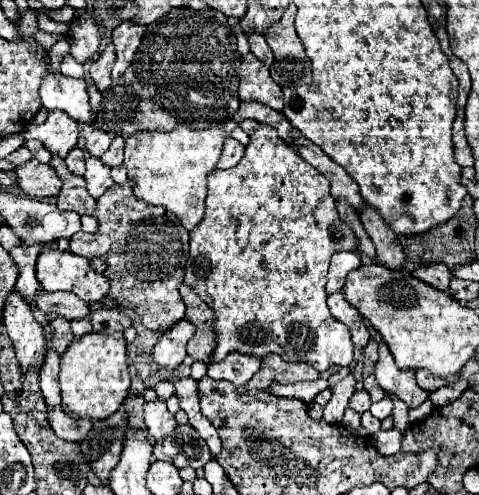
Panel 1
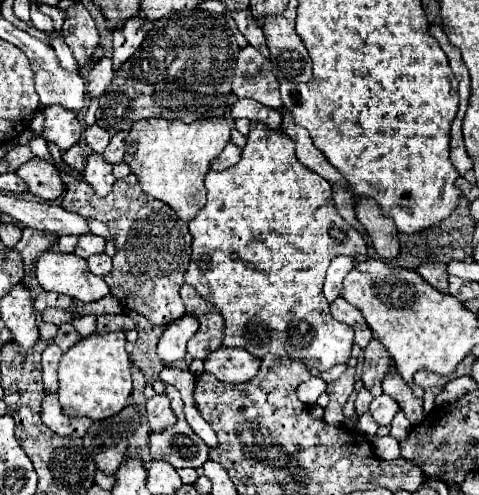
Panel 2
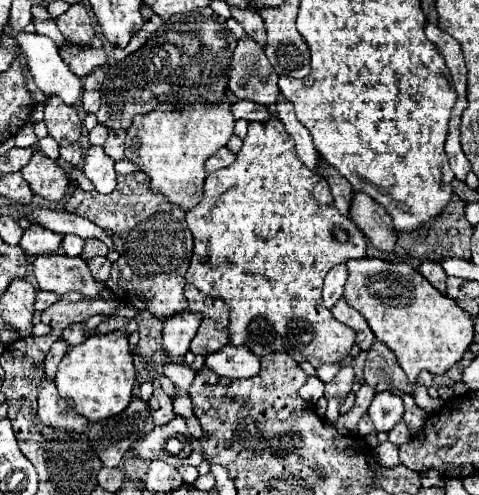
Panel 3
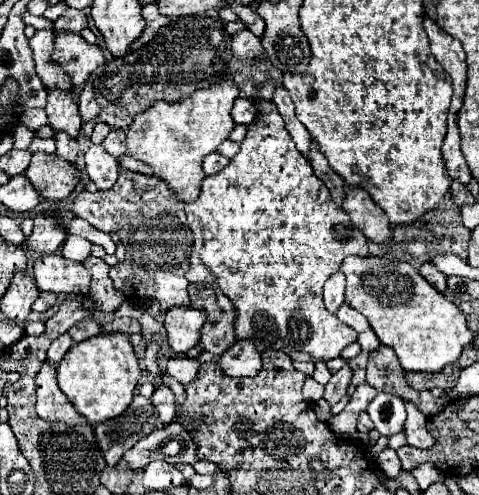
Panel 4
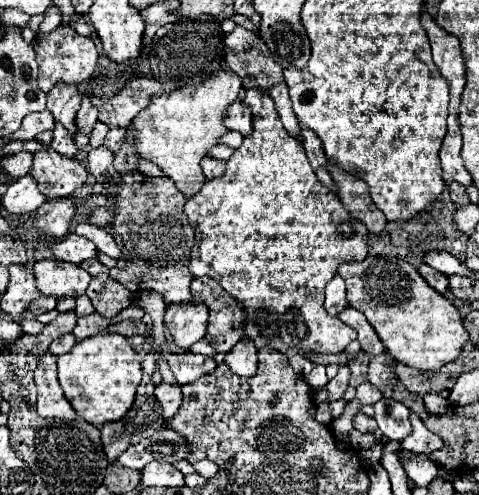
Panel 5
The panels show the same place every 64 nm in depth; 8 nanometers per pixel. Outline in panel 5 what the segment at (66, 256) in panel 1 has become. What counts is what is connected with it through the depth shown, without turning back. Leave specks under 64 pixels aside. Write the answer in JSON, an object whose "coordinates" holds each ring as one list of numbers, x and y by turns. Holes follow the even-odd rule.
{"coordinates":[[40,260,34,264,34,276,38,282,38,290,44,296,54,298,78,298,86,292,90,284,88,272,74,264,60,264,52,260]]}

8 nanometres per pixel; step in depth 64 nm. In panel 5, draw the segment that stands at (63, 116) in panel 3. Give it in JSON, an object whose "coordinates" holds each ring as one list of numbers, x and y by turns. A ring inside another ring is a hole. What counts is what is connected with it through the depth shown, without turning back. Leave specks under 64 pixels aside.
{"coordinates":[[58,82,50,92,48,92,48,110,52,112,54,120,60,122,70,134,76,132,76,112,80,108,82,94,78,92,76,84,66,84]]}

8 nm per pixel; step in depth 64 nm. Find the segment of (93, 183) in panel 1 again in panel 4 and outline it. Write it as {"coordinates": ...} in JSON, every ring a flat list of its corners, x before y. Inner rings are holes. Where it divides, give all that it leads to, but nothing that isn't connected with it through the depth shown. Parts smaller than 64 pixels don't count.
{"coordinates":[[100,144,92,146,86,156,86,174,88,178,100,188,100,190,110,190,116,184,118,178,118,160,110,156]]}

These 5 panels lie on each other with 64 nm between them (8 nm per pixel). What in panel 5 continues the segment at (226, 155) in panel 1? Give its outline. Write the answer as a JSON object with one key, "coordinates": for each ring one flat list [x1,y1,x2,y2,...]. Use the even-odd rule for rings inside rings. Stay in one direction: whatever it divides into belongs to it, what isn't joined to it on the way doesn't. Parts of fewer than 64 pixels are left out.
{"coordinates":[[206,156,206,158,200,162,200,168,202,168,204,176,210,180,210,178,218,178,218,176,224,174,226,162,224,162,224,160,214,160,214,158,208,158,208,156]]}

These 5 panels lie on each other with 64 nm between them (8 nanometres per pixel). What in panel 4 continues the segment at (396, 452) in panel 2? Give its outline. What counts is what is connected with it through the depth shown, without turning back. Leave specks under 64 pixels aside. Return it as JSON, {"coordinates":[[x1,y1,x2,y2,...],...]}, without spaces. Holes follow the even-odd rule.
{"coordinates":[[386,448,386,450,378,456,378,466,382,468,384,474,388,474,388,478,396,478,396,476,402,472,400,458,398,458,396,450,390,450,390,448]]}

